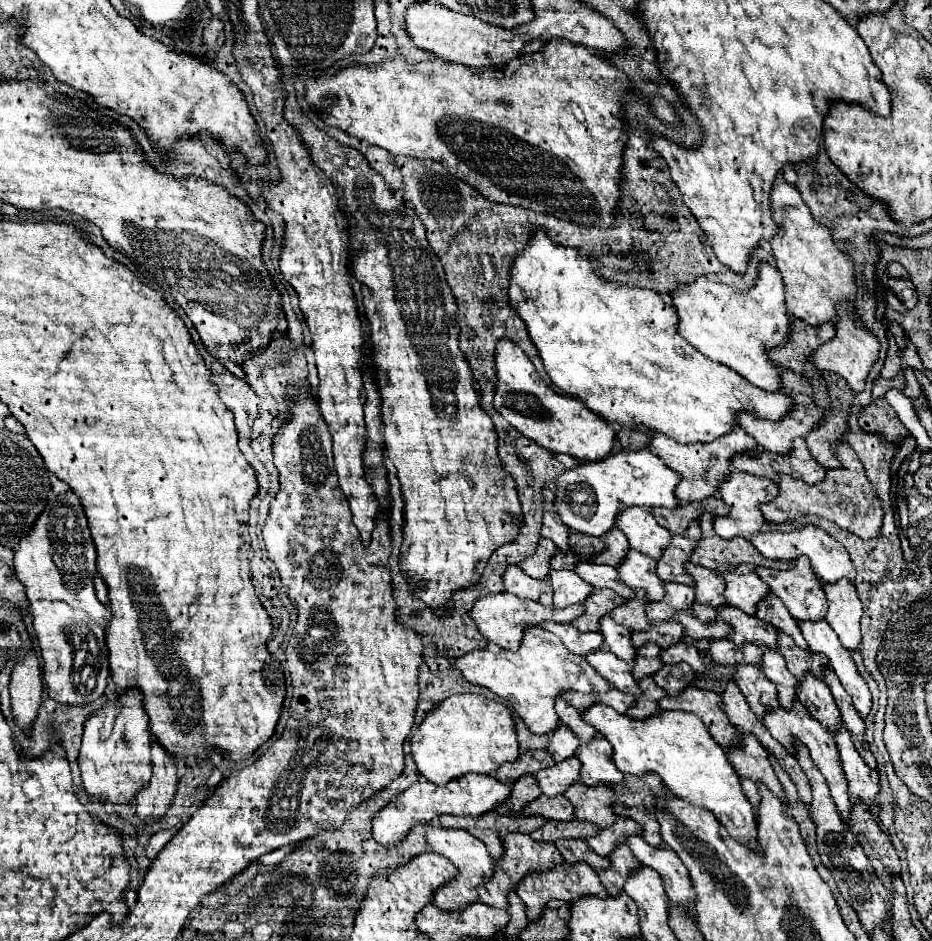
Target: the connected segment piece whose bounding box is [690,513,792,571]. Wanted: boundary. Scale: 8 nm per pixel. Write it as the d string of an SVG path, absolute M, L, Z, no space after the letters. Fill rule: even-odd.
M702 513L698 517L700 529L702 529L702 539L694 547L690 555L690 563L702 565L710 571L726 571L734 569L738 563L748 563L748 565L762 565L762 567L776 567L776 569L790 569L790 561L772 561L762 557L748 539L744 537L734 537L734 539L722 539L714 533L712 527L712 513Z

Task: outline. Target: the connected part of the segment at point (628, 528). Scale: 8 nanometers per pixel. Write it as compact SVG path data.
M630 507L616 515L616 527L628 537L632 549L658 559L658 553L670 543L670 531L660 527L648 509Z

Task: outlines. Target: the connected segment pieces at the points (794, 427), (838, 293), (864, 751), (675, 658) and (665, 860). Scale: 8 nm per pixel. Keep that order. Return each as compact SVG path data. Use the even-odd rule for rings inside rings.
M778 367L778 377L782 377L782 379L780 379L782 393L786 393L786 395L790 395L790 397L794 399L794 407L786 413L786 417L782 417L780 421L768 421L768 419L764 419L764 417L756 417L754 413L740 411L740 413L738 413L738 425L740 425L748 435L752 435L762 449L772 451L772 453L790 453L792 439L794 439L794 437L804 437L810 429L814 429L814 425L818 425L818 421L822 419L824 409L820 409L820 407L814 405L812 387L806 383L806 379L804 379L800 373L794 373L794 371L790 371L790 369Z
M782 173L774 179L770 207L776 223L776 235L770 239L770 245L776 257L776 269L784 279L788 313L810 325L836 321L836 301L852 301L856 293L852 261L834 245L828 227L814 221L798 187L788 183Z
M824 667L822 673L824 673L824 681L826 681L826 685L830 687L830 691L832 691L834 699L836 699L836 705L838 705L838 709L840 709L840 713L842 713L842 721L844 721L844 725L848 727L848 731L852 733L852 741L854 741L858 753L862 755L862 759L864 759L870 767L876 767L876 759L874 759L874 755L872 755L872 751L868 749L868 743L866 743L866 739L864 739L864 719L860 717L860 713L856 713L856 709L854 709L854 705L852 705L852 701L850 701L850 695L848 695L846 689L842 687L842 683L838 681L836 673L834 673L830 667Z
M680 641L680 643L676 643L668 649L662 649L660 659L664 663L670 663L670 665L686 661L696 673L698 673L698 669L706 669L706 659L702 659L702 653L698 651L698 647L694 647L690 643L684 643L684 641Z
M640 835L626 837L626 845L632 849L632 853L636 855L636 859L642 865L650 865L652 869L656 869L660 873L668 899L672 903L686 905L690 915L694 915L692 883L690 883L688 871L684 867L684 863L680 861L680 857L676 857L676 853L672 849L668 849L666 845L662 845L662 847L648 845Z

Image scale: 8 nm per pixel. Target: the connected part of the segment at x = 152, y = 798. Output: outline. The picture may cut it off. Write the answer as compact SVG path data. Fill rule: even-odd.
M152 741L152 777L136 795L136 813L146 821L160 819L166 813L166 807L172 803L176 783L176 757L162 749L158 741Z

